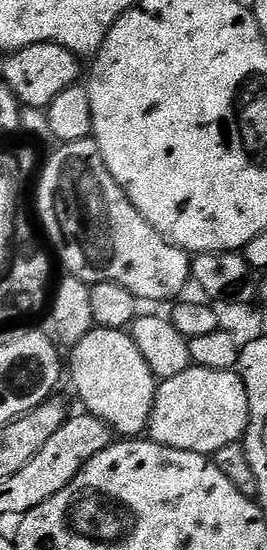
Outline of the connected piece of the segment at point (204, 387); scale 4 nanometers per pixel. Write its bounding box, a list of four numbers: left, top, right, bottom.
[146,365,250,456]

